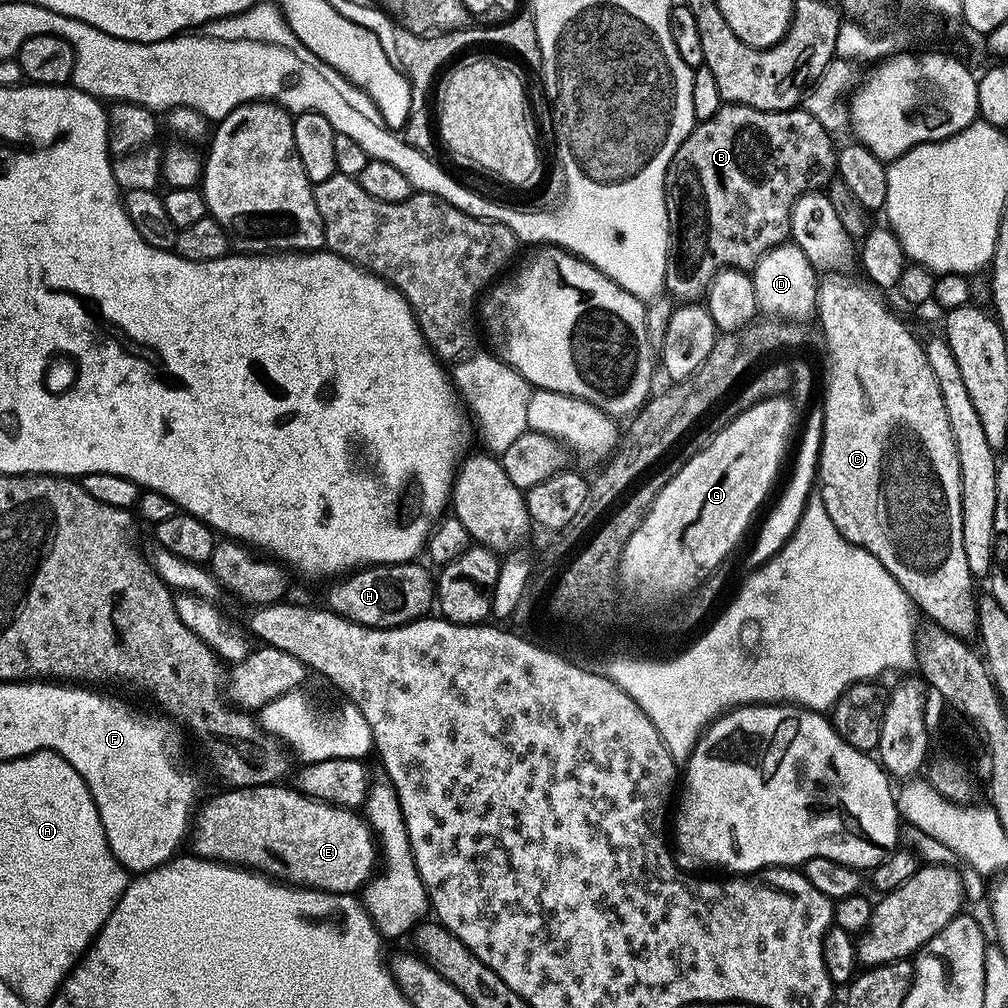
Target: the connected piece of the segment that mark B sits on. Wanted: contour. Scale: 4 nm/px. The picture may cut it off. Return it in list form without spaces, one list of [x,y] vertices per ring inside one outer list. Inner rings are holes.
[[[729,104],[721,108],[718,115],[709,120],[697,123],[696,129],[686,138],[686,142],[678,150],[668,172],[668,217],[672,227],[672,249],[668,251],[668,280],[666,292],[672,300],[683,302],[685,305],[695,305],[709,295],[709,288],[716,280],[716,276],[728,269],[740,269],[744,273],[751,273],[756,265],[773,252],[780,245],[789,243],[792,234],[792,210],[801,196],[813,190],[824,190],[833,179],[838,176],[838,144],[833,136],[823,128],[822,123],[805,110],[791,112],[763,112],[747,108],[741,104]]]

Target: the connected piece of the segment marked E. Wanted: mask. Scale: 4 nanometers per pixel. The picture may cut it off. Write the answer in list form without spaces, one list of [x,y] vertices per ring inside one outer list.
[[[273,786],[271,788],[233,788],[224,790],[221,796],[216,796],[208,805],[201,807],[194,816],[194,827],[190,832],[190,848],[202,860],[219,860],[225,864],[255,870],[277,882],[283,882],[297,888],[310,888],[313,892],[329,892],[335,896],[350,896],[359,893],[372,879],[378,868],[378,840],[367,819],[359,811],[350,808],[335,808],[323,804],[321,800],[312,800],[296,791],[292,786]]]

